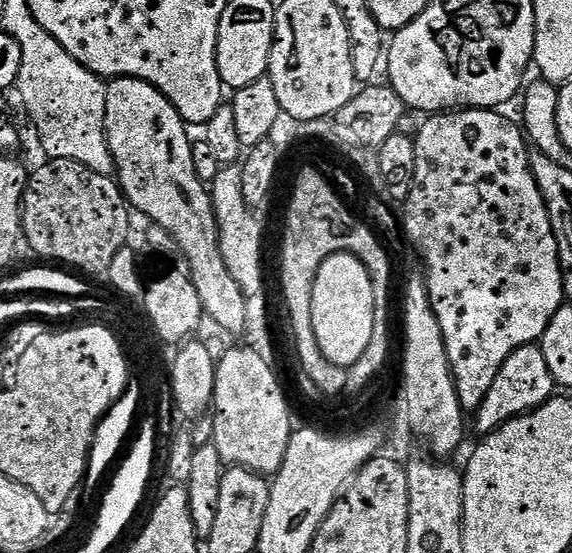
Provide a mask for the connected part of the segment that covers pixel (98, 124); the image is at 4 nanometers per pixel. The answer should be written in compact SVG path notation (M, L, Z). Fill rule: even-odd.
M49 35L39 36L39 44L35 44L35 48L27 48L27 68L21 68L17 81L19 96L27 107L26 115L39 116L39 122L33 126L35 132L43 128L43 131L37 134L38 143L47 140L47 147L42 151L51 160L75 160L94 172L112 173L116 167L107 145L107 84L78 62L71 64L73 57L67 60L70 54L63 56L66 50L61 45L55 48L57 44L51 44L51 39L47 40Z

